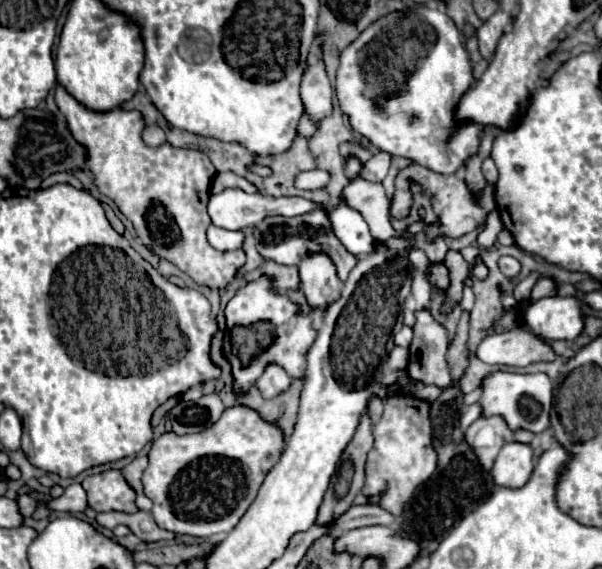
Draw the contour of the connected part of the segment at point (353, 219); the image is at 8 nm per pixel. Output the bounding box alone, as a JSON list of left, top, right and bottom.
[327,203,375,259]

